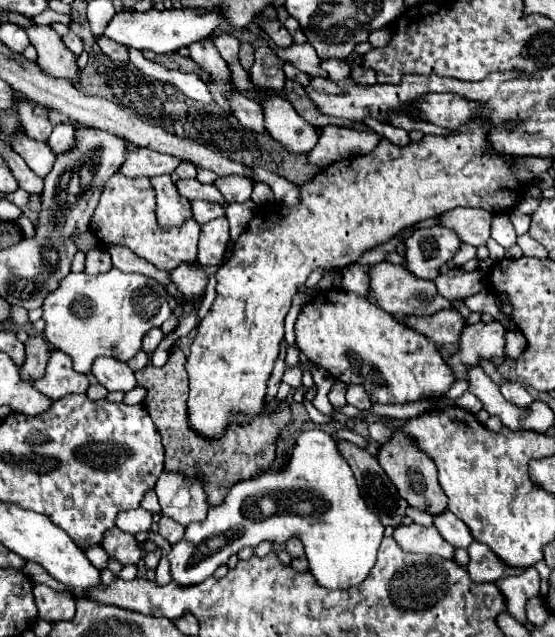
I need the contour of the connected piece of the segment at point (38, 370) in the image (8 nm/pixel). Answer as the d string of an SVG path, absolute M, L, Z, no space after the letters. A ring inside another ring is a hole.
M29 336L25 342L25 362L21 366L21 372L29 380L39 380L45 374L45 366L49 360L49 344L41 336Z

